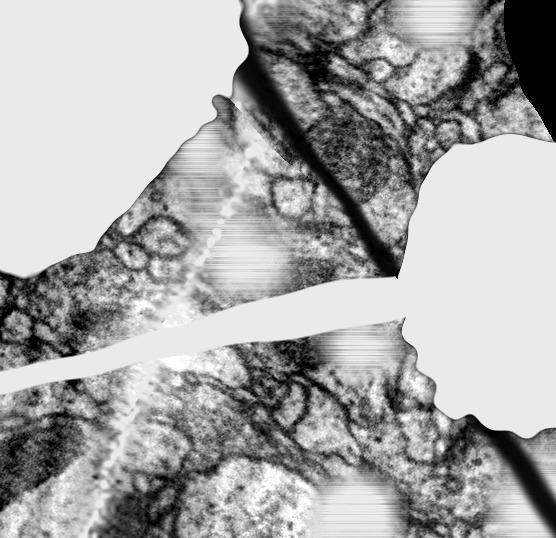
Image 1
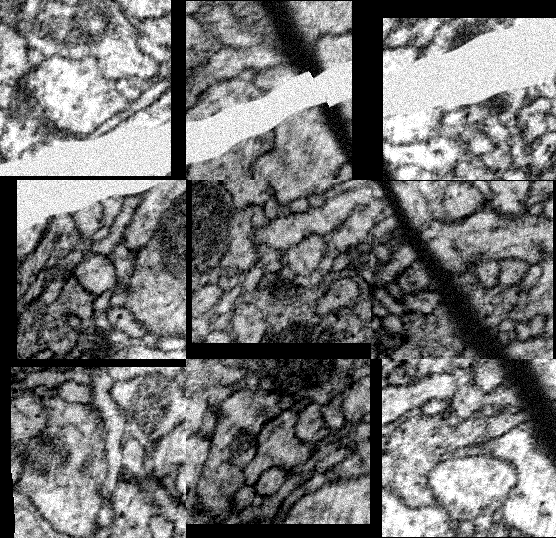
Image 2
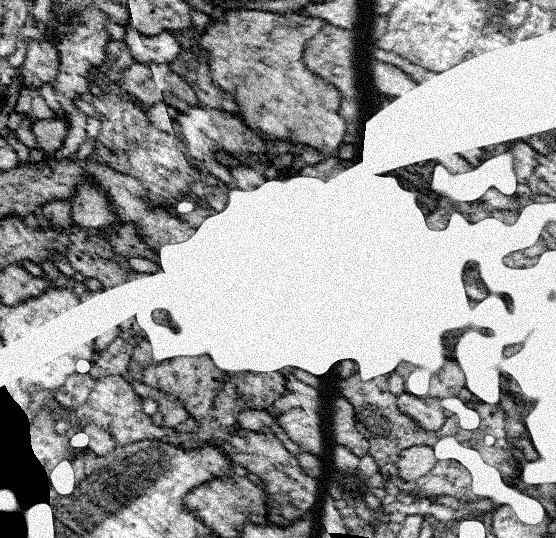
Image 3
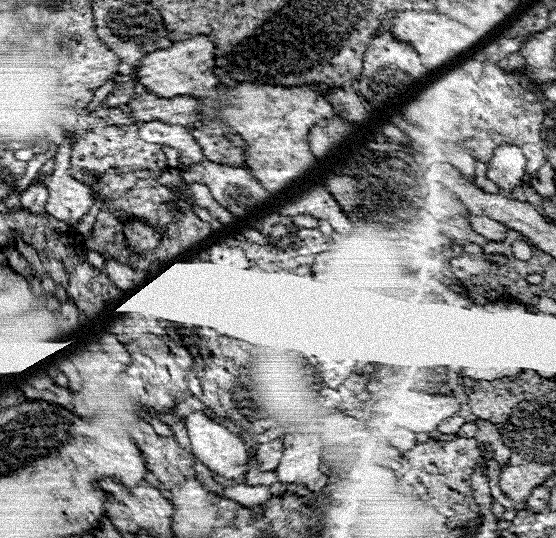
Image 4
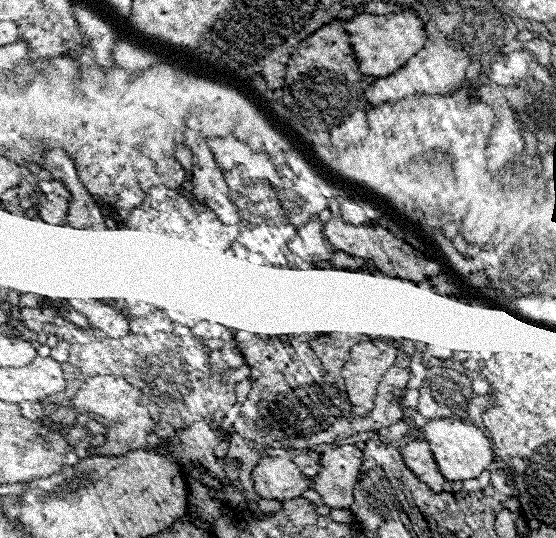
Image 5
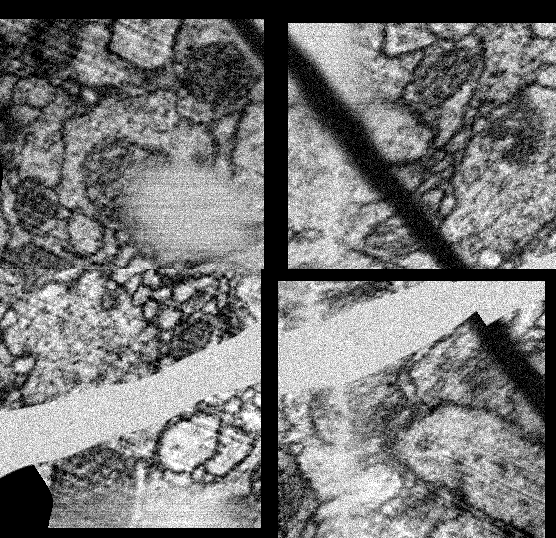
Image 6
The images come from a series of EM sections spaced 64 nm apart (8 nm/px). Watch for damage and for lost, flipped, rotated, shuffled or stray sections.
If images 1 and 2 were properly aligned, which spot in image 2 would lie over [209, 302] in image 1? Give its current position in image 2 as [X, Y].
[405, 371]

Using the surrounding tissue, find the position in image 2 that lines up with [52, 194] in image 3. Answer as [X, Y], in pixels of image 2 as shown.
[513, 246]

